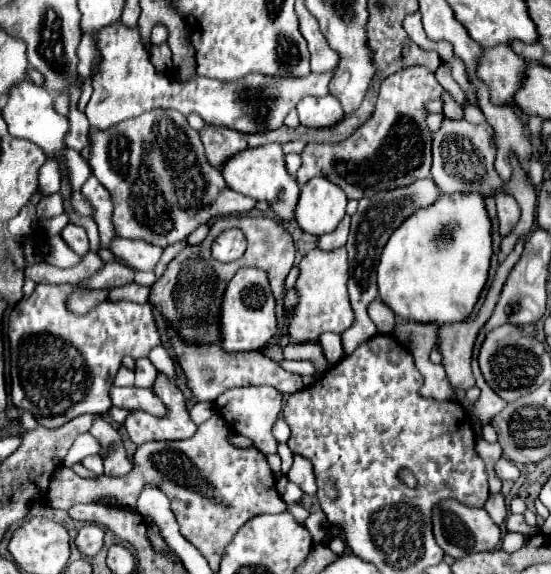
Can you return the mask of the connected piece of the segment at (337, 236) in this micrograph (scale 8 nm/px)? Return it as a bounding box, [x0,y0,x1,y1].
[318,214,350,250]

